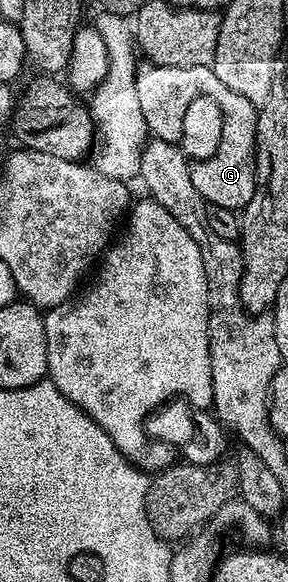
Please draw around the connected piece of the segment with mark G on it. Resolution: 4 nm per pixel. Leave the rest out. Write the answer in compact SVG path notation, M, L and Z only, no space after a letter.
M143 63L135 70L135 86L147 133L161 141L182 142L185 111L189 103L193 103L193 99L208 97L217 103L217 107L221 107L223 116L221 143L212 157L191 165L191 178L193 187L197 187L197 191L208 205L243 210L255 194L255 140L259 119L257 106L249 103L245 95L229 91L229 87L225 87L225 83L217 79L211 65L165 67Z

